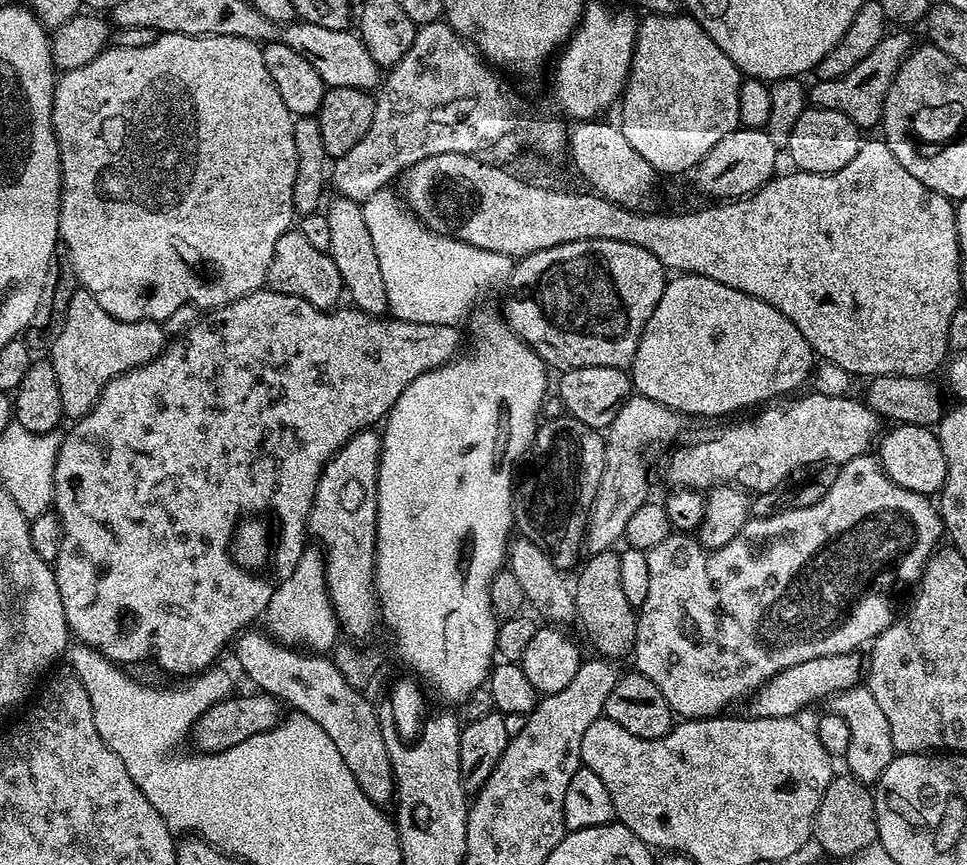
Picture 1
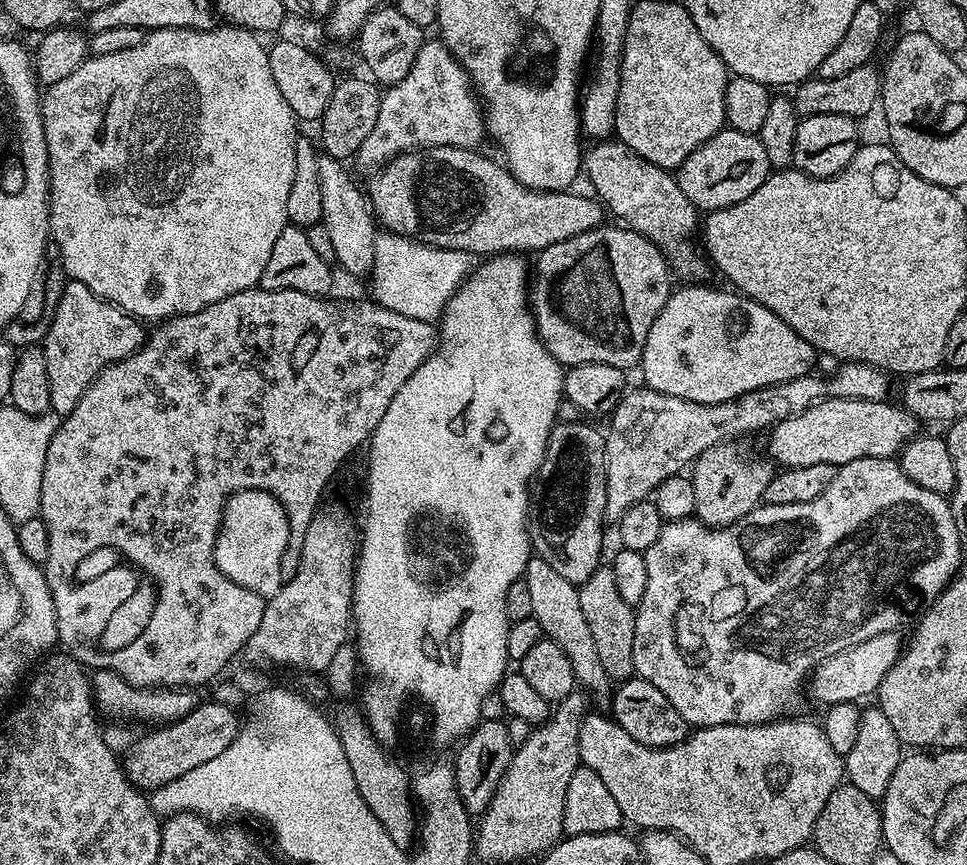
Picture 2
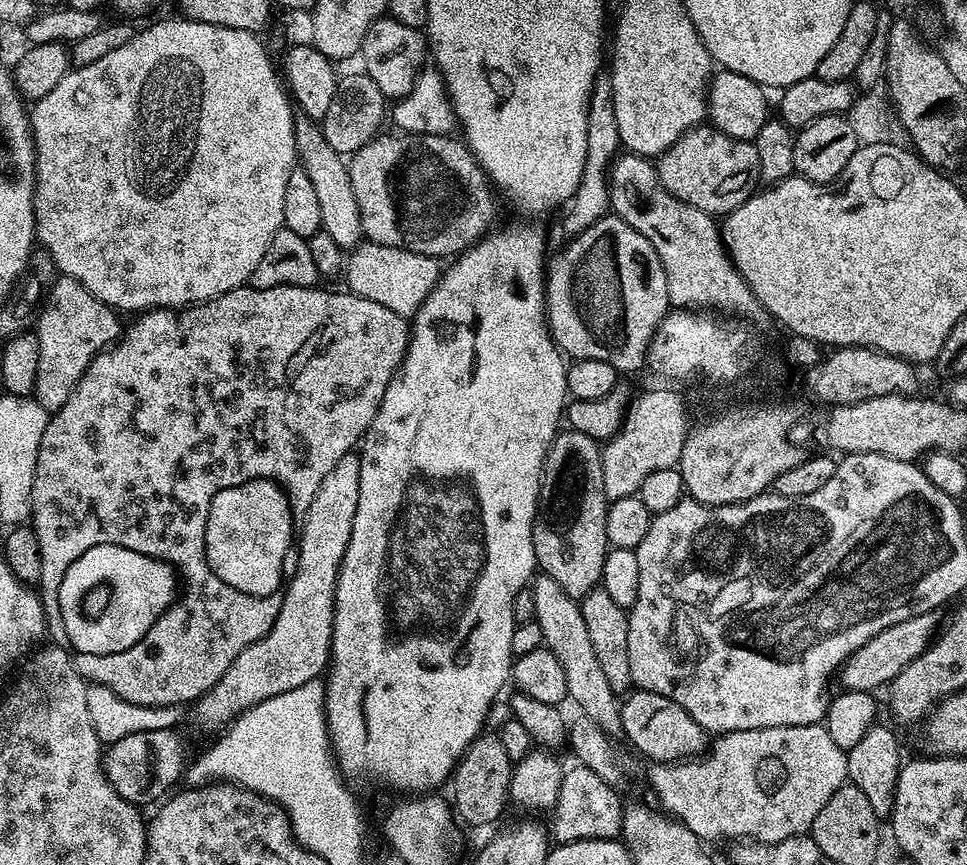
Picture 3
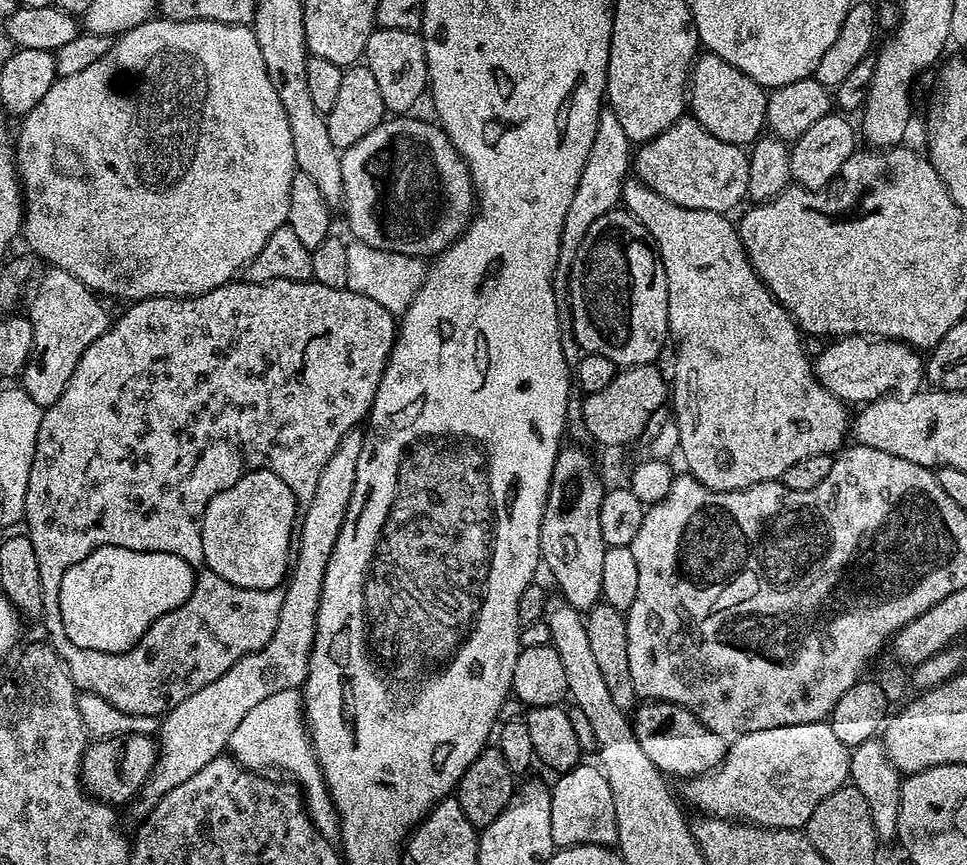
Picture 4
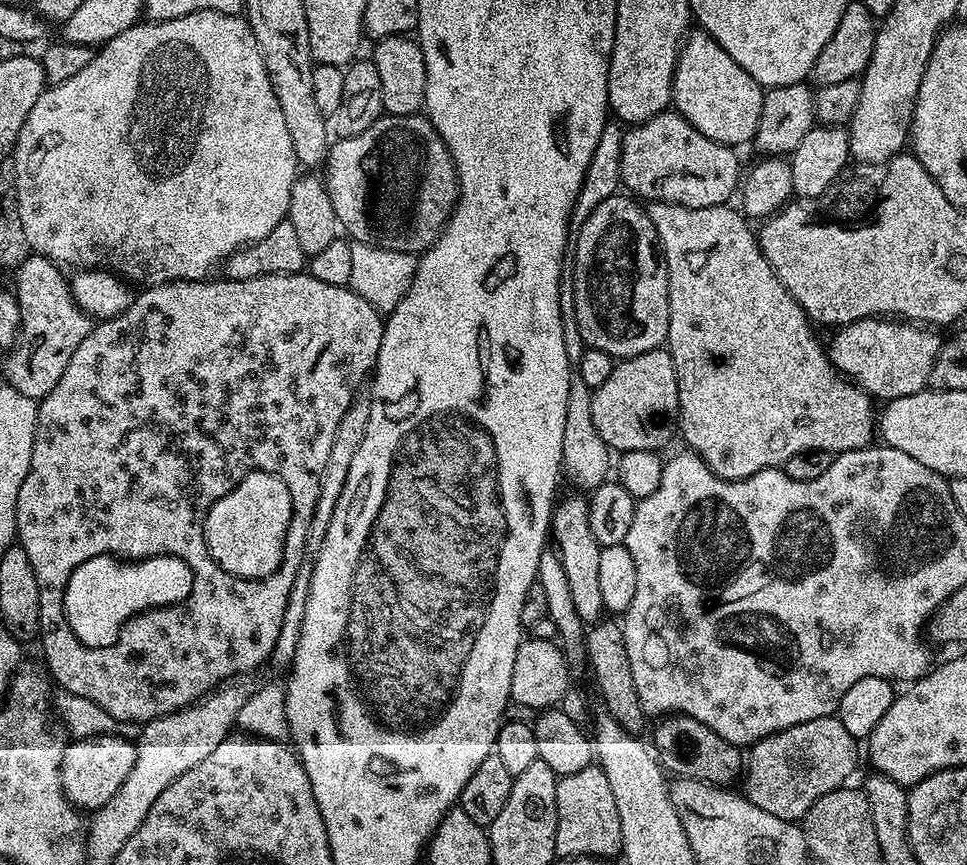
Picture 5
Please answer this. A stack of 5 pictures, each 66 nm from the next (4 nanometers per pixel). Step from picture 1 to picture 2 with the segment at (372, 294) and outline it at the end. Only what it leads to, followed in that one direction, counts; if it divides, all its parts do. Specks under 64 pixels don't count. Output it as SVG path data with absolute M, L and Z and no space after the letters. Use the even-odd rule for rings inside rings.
M318 155L318 183L322 186L322 218L334 245L335 263L341 264L352 276L367 277L374 262L374 242L378 235L378 224L371 207L362 193L362 188L352 181L345 165L332 156Z

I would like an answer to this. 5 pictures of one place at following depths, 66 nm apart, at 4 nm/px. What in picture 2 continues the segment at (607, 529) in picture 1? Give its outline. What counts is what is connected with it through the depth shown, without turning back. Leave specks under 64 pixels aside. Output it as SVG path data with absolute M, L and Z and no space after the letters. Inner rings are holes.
M844 362L838 371L827 378L820 374L809 374L764 389L750 390L733 400L717 404L687 401L686 398L672 397L647 386L629 387L607 421L609 424L604 438L604 511L609 517L618 518L638 501L649 499L666 478L681 475L701 453L713 445L733 441L736 438L734 436L742 436L746 432L763 433L779 420L802 414L802 410L825 398L888 400L888 380L889 373L879 368Z

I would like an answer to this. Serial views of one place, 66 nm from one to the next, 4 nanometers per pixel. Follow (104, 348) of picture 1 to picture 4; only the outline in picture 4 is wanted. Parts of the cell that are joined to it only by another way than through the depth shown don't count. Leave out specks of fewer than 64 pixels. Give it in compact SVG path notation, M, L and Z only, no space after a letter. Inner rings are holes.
M51 266L45 267L43 272L44 277L32 296L32 305L26 309L34 330L34 342L32 356L22 373L22 387L42 410L58 402L62 390L66 390L66 382L70 382L70 374L74 372L78 358L86 354L86 346L90 346L90 342L102 338L110 323L110 315L104 309L105 301L78 282L74 274L66 274L66 270Z

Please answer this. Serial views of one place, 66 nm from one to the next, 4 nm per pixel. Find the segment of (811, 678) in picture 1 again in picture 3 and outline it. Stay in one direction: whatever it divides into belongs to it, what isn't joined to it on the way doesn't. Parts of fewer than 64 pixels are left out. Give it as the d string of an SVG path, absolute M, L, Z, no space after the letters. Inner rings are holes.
M935 611L923 612L917 616L906 618L906 622L898 622L870 638L870 642L863 644L854 654L844 662L844 667L838 673L838 684L841 689L850 692L875 693L876 688L883 689L891 685L893 678L902 674L918 654L928 649L929 644L936 639L942 620Z

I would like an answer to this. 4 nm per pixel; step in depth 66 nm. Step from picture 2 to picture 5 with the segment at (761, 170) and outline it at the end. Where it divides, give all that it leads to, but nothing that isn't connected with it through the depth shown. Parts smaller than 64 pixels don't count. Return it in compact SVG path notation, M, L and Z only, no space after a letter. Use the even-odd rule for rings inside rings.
M665 110L646 122L631 125L624 132L620 178L623 187L633 197L644 202L677 204L687 208L728 204L731 196L733 199L737 195L738 185L742 180L742 168L740 172L740 160L736 157L736 152L735 147L714 142L706 138L706 134L698 134L698 130L694 130L694 126L690 126L690 122L686 122L686 118L682 118L679 112Z

